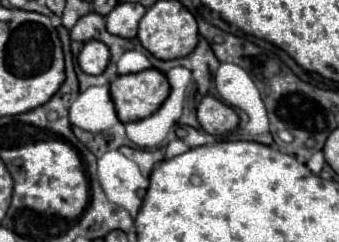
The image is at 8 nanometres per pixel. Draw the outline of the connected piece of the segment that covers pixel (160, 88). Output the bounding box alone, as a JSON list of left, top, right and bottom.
[110,68,170,122]

